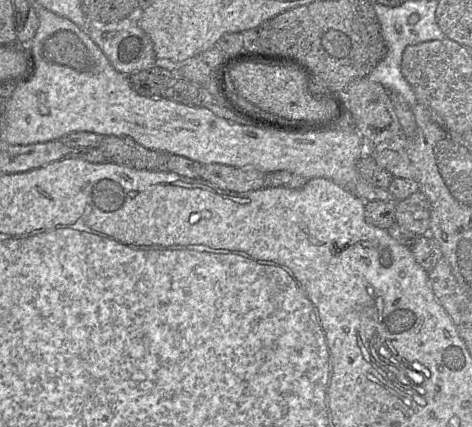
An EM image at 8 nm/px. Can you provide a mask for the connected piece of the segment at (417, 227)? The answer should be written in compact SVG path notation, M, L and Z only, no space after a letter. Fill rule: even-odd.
M416 190L406 199L398 201L395 208L395 223L417 236L427 235L430 225L430 203L427 197Z

